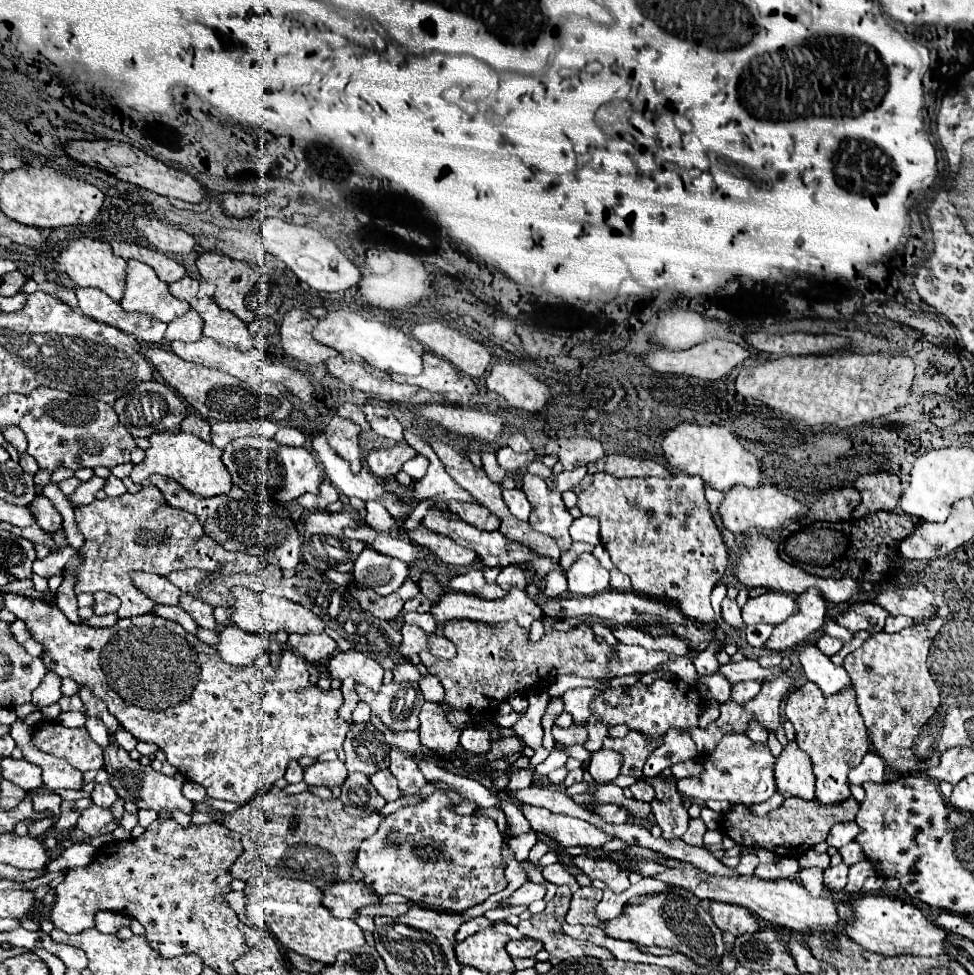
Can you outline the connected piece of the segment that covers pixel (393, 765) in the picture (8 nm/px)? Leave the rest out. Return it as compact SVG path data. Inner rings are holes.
M392 748L390 752L390 772L396 776L402 796L418 796L420 788L428 784L418 768L418 762L398 748Z

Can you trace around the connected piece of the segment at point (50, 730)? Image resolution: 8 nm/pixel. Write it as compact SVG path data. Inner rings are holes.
M46 720L32 732L32 744L82 772L104 766L102 748L90 738L86 728L66 728L56 720Z

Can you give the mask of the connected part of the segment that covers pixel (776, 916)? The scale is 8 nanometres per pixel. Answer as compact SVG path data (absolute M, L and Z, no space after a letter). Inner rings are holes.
M664 862L664 864L668 866L668 870L666 870L666 874L658 874L658 880L680 886L698 898L744 906L748 912L752 912L754 916L758 916L770 924L784 926L794 932L810 932L812 928L832 930L838 924L838 912L836 912L834 902L830 898L812 898L800 882L794 882L794 880L768 882L768 880L760 880L756 876L714 878L714 876L708 876L706 872L694 870L694 866L684 866L682 862Z

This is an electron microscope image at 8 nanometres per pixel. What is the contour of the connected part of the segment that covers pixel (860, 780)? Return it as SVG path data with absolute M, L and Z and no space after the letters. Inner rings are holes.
M870 752L864 756L864 760L848 774L850 784L858 784L862 786L864 782L884 782L884 762L882 758L878 758L878 754Z

